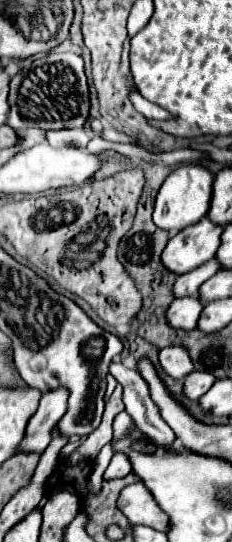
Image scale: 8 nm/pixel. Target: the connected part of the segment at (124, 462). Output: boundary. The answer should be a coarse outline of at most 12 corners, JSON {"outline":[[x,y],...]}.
{"outline":[[114,454],[106,480],[124,478],[132,472],[132,462],[128,454]]}

